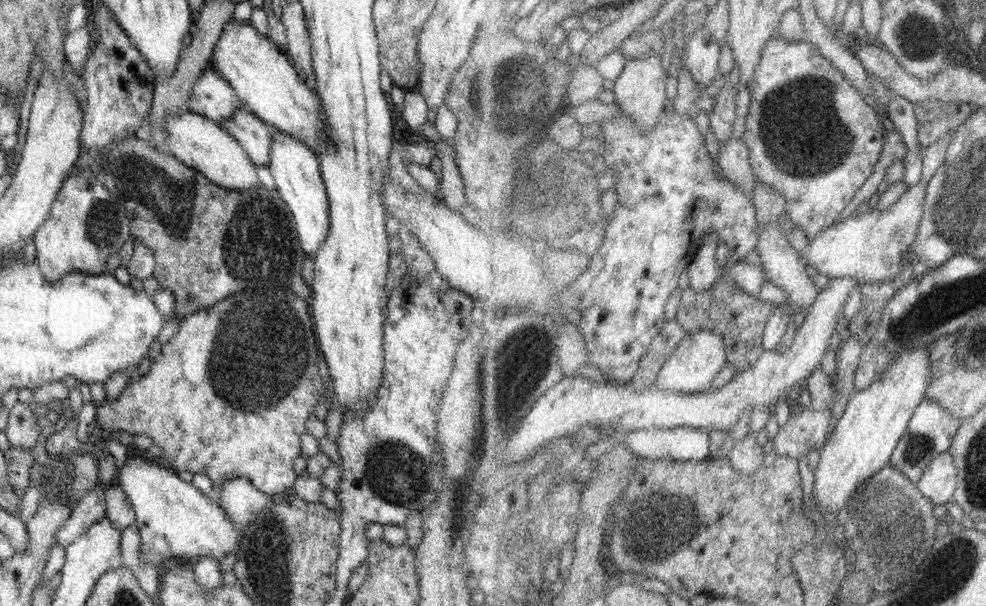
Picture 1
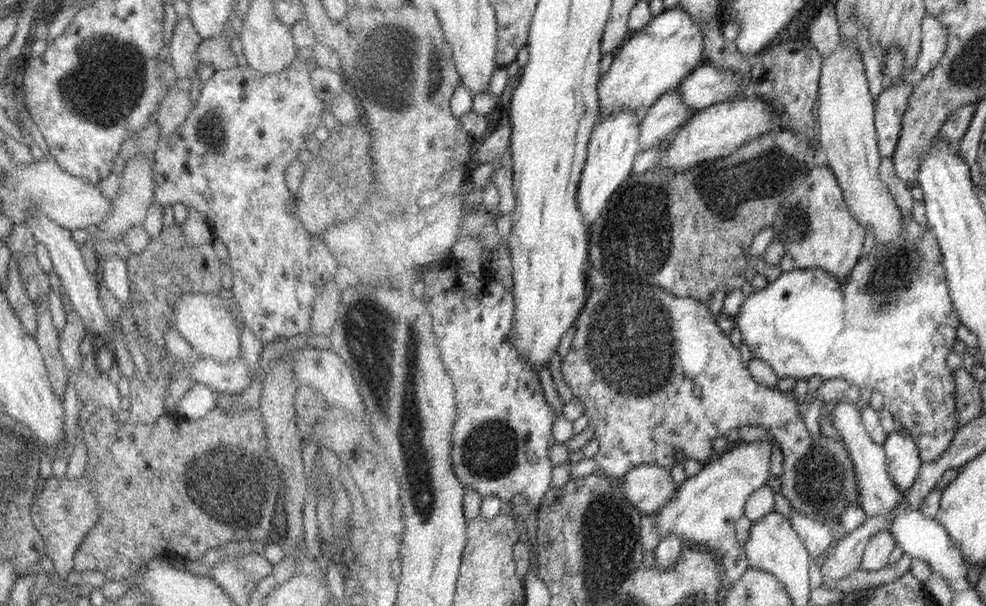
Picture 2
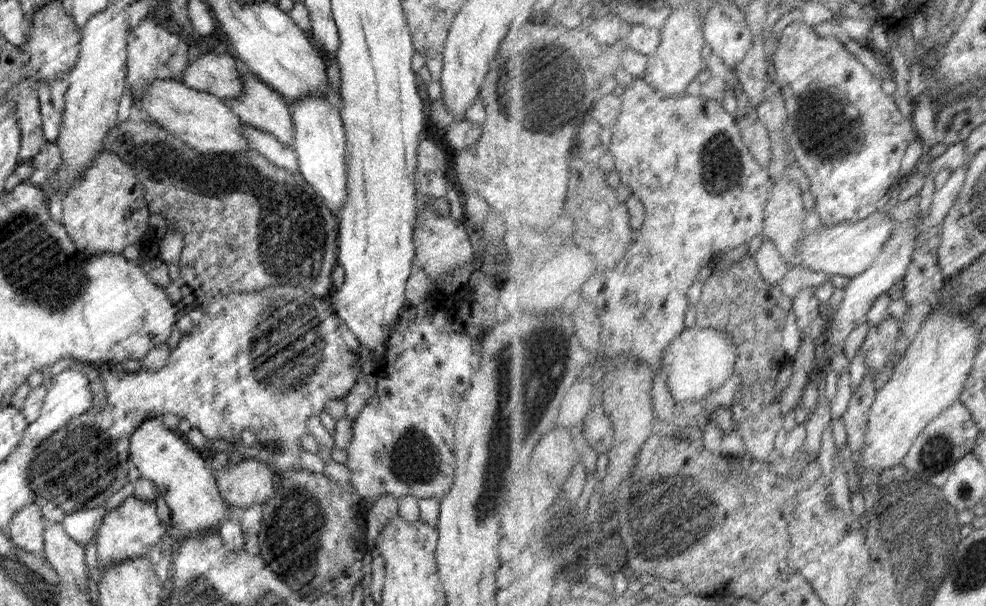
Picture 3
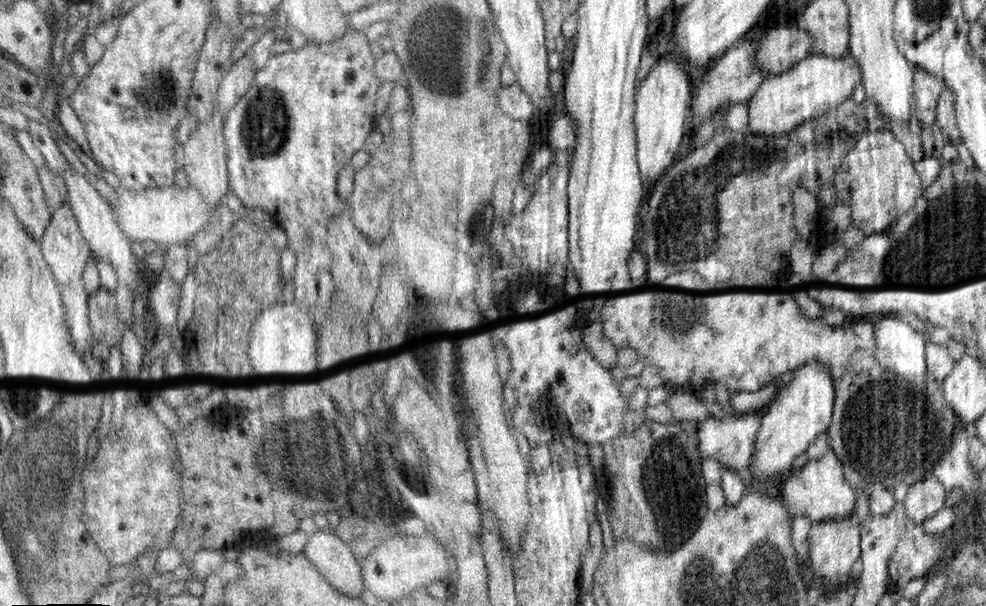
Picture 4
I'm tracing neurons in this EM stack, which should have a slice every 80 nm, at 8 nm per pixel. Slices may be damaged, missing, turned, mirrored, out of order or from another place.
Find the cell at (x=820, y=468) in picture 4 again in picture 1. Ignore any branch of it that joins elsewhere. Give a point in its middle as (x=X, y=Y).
(x=95, y=551)

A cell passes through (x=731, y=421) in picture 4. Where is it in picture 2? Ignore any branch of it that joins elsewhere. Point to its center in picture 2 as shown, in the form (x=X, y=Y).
(x=650, y=489)

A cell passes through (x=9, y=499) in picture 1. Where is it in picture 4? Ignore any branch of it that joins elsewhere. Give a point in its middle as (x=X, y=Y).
(x=969, y=389)

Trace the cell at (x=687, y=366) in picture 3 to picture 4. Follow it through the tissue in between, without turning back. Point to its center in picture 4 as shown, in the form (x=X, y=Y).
(x=282, y=345)

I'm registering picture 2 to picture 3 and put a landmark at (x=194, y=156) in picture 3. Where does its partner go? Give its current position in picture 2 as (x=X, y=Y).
(x=737, y=165)

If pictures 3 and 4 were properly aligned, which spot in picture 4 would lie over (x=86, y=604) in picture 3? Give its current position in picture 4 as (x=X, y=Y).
(x=867, y=573)

